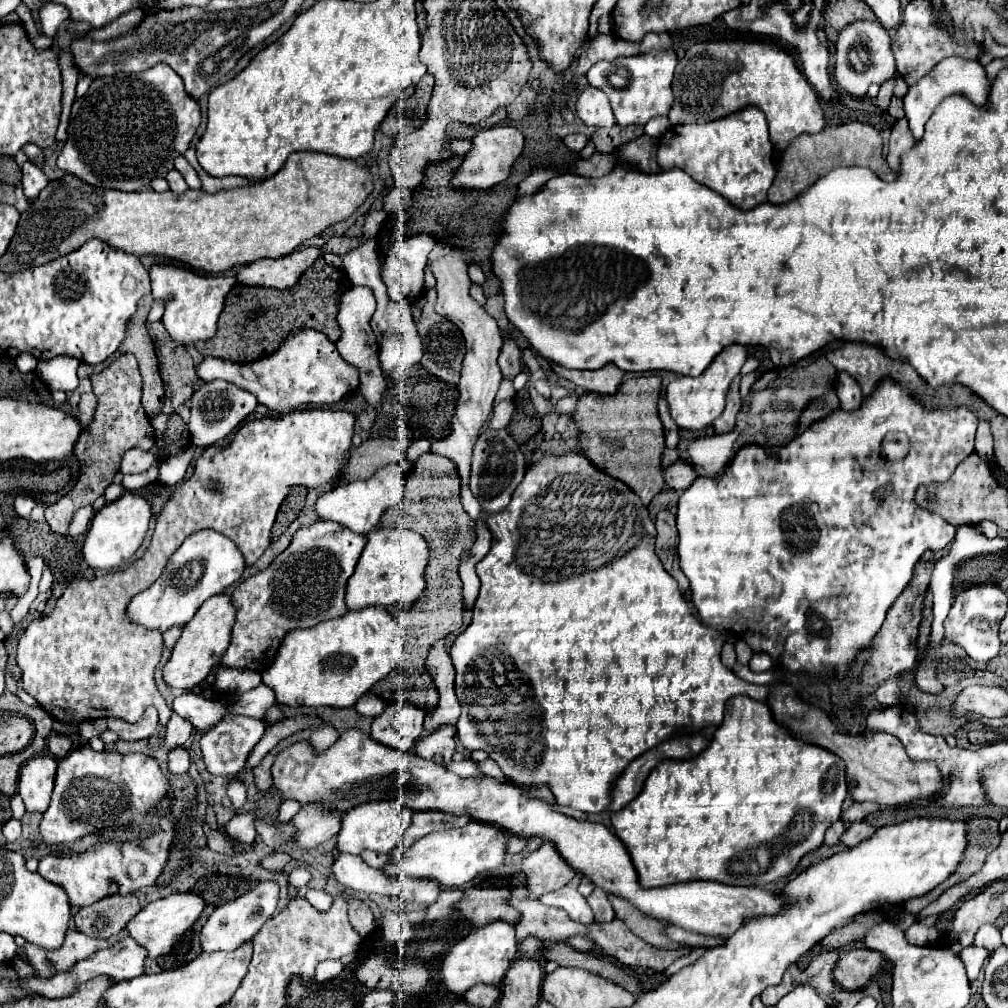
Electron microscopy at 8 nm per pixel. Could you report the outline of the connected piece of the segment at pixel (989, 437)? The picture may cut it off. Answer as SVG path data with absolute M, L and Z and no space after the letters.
M987 420L979 422L977 438L975 438L975 452L979 456L983 456L985 460L991 460L991 456L993 456L993 434L991 434Z

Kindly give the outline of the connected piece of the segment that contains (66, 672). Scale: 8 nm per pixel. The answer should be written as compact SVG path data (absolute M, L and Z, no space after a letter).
M293 410L281 416L259 418L243 424L225 448L207 446L195 462L193 476L175 490L173 498L161 510L151 544L143 558L135 560L123 572L107 572L95 580L73 580L69 584L69 592L63 592L55 610L47 618L33 620L27 626L17 644L17 664L23 672L21 680L25 692L29 692L55 720L63 722L83 722L109 716L125 722L137 722L147 706L155 706L159 710L159 722L165 726L169 722L171 708L155 686L155 670L163 652L161 632L147 630L125 620L125 606L129 598L157 580L171 554L189 534L197 530L211 528L225 534L245 556L245 566L251 566L271 544L271 526L289 488L295 484L317 488L337 480L345 452L351 448L353 426L355 416L345 410Z

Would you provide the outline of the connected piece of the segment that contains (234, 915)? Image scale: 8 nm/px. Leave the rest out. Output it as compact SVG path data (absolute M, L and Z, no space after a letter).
M273 880L259 882L255 888L245 892L243 896L219 906L207 920L201 930L201 948L203 952L217 952L217 950L235 950L243 942L251 940L255 932L273 916L279 900L279 886Z

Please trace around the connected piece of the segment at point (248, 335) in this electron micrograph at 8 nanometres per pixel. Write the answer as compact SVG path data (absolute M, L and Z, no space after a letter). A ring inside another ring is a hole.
M321 256L313 262L311 268L307 268L307 272L303 272L299 282L287 290L235 284L233 290L227 294L225 308L219 318L217 334L213 336L213 340L197 344L197 348L203 356L213 356L221 360L225 358L237 364L249 364L259 358L271 356L271 350L275 352L291 334L305 328L325 332L325 336L337 340L341 338L341 328L337 324L339 300L341 294L347 292L349 288L351 284L345 272L327 264ZM253 310L265 310L265 312L257 314L255 318L247 318L247 312Z

